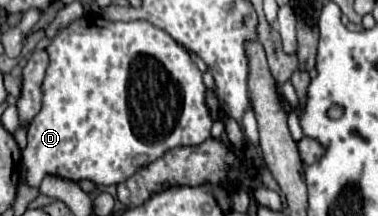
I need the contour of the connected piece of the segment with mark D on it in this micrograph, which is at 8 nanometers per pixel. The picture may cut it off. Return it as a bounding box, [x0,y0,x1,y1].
[22,16,212,188]

